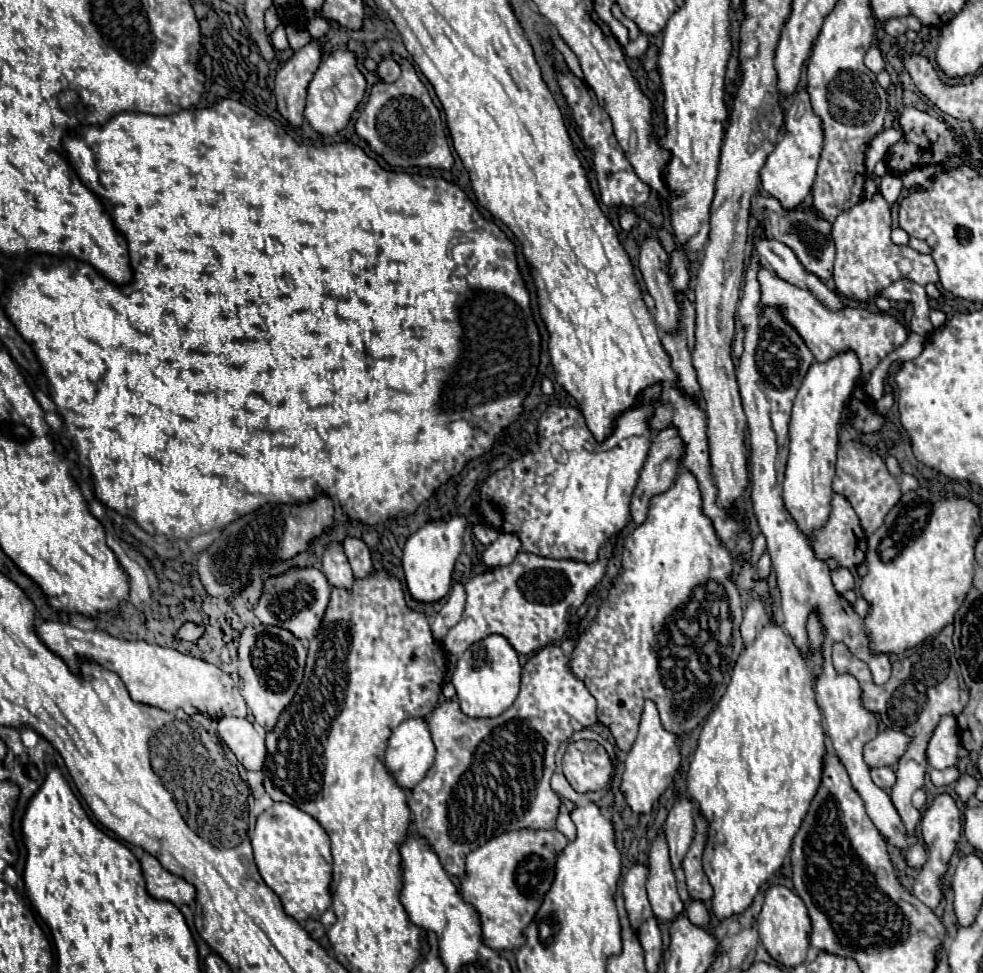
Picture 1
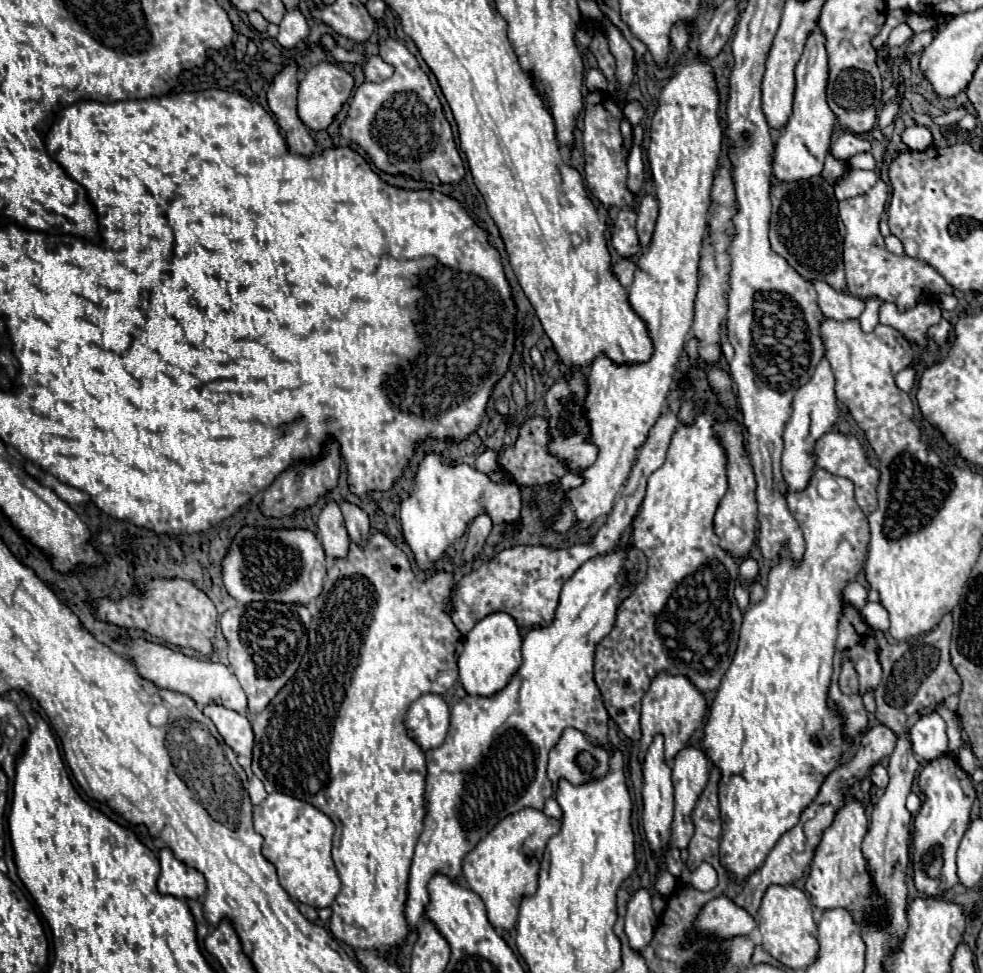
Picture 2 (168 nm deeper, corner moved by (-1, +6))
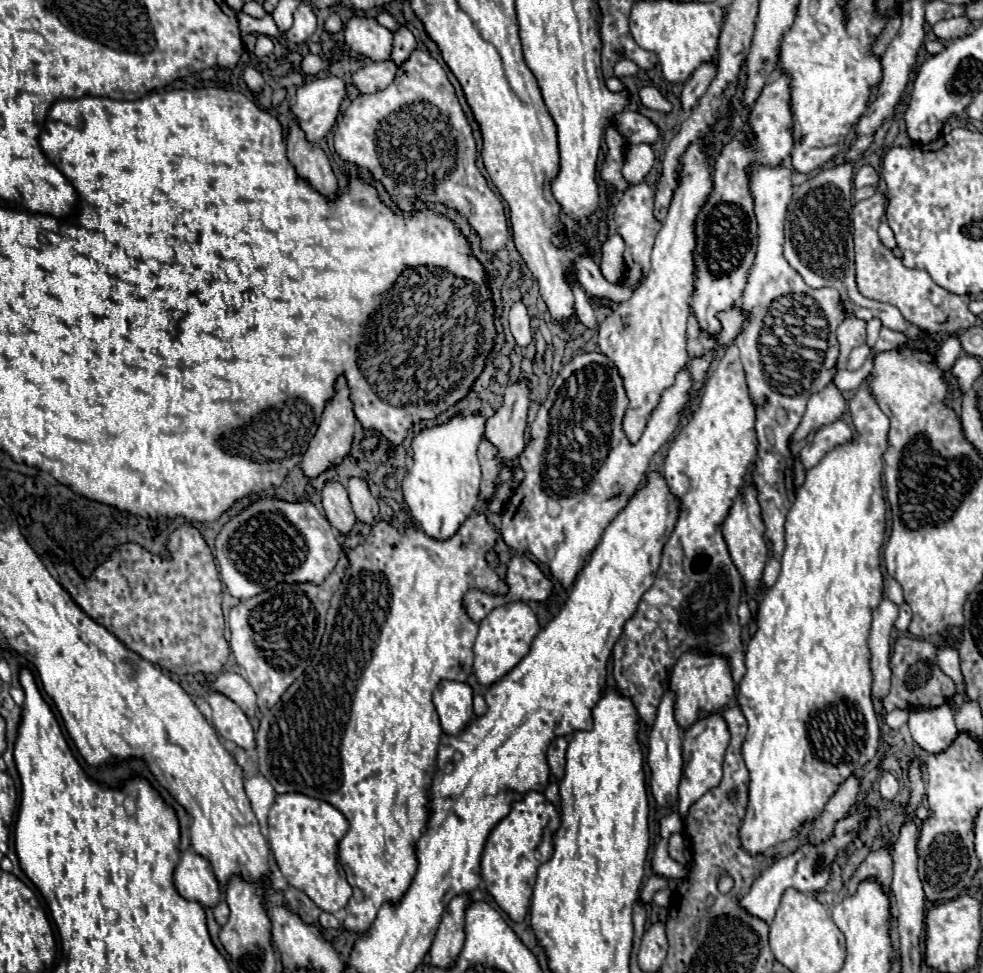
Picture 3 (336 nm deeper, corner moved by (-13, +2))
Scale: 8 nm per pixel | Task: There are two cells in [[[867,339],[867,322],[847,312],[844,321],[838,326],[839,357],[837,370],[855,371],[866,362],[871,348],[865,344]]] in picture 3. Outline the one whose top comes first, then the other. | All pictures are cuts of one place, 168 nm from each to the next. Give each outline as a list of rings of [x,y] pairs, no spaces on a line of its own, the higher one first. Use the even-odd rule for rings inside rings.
[[[847,312],[844,321],[841,322],[837,329],[837,341],[839,341],[839,357],[836,362],[837,370],[847,370],[850,352],[855,347],[865,345],[866,339],[867,322]]]
[[[860,345],[860,347],[855,347],[853,351],[850,352],[850,356],[847,362],[847,370],[855,371],[855,369],[860,369],[863,363],[866,362],[866,358],[870,353],[871,348],[868,345]]]

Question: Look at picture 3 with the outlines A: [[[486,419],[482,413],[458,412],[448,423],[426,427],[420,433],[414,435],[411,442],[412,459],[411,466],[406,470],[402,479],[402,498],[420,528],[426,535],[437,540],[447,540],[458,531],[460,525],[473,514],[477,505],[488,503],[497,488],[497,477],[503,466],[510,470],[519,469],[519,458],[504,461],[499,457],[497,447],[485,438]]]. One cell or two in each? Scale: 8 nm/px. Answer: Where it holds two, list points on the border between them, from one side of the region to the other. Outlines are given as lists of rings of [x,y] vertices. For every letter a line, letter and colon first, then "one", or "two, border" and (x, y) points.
A: two, border (484, 438), (478, 443), (476, 449), (480, 468), (479, 502)

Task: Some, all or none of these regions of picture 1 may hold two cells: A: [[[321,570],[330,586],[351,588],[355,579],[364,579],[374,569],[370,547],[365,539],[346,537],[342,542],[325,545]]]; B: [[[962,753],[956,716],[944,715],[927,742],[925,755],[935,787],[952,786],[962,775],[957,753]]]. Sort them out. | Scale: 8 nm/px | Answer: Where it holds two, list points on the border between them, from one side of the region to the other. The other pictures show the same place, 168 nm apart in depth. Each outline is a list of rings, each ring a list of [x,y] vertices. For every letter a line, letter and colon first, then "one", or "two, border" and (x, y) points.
A: two, border (343, 543), (344, 554), (355, 578)
B: two, border (958, 766), (951, 765), (941, 769), (929, 768)

